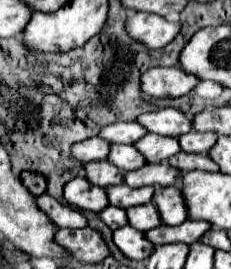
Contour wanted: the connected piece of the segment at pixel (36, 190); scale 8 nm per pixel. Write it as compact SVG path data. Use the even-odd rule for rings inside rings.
M22 171L22 173L20 173L20 179L22 179L22 185L24 185L34 197L38 197L38 195L42 195L42 193L46 191L46 179L44 179L42 175L38 175L38 173Z

